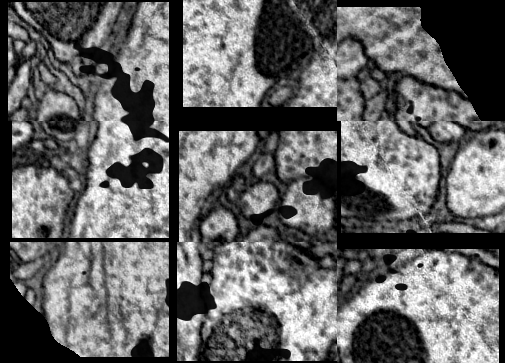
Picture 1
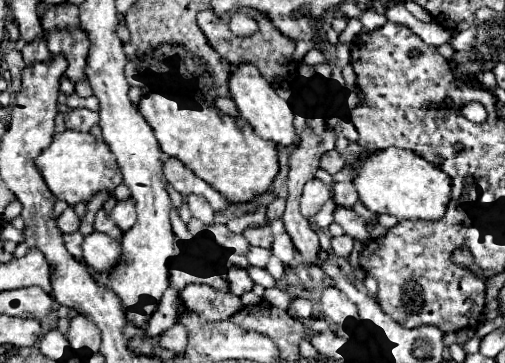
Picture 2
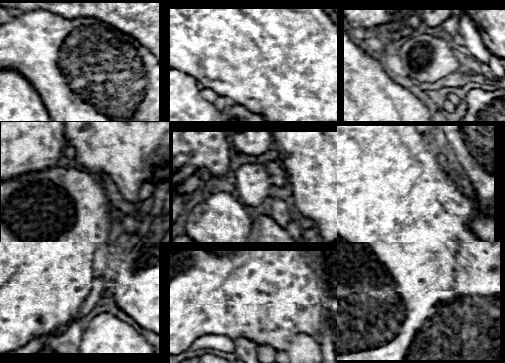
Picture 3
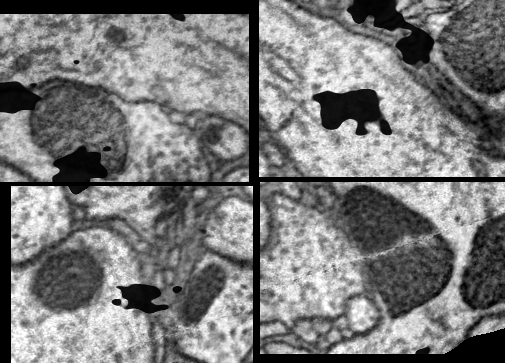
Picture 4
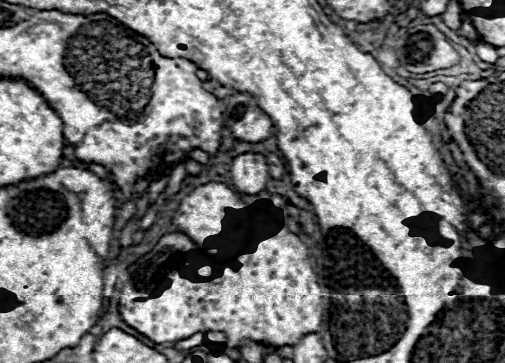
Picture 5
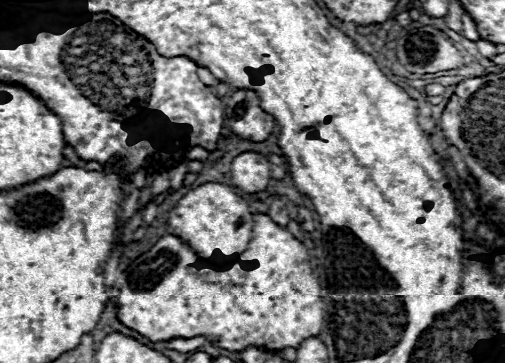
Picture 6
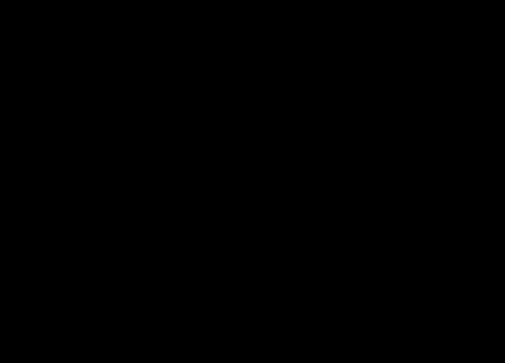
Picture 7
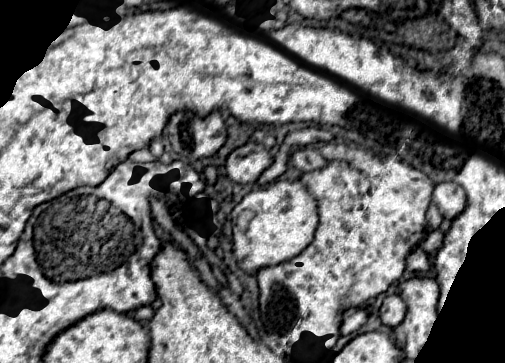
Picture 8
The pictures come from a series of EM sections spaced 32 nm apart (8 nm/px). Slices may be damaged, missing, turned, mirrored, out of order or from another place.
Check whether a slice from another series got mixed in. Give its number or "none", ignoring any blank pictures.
2

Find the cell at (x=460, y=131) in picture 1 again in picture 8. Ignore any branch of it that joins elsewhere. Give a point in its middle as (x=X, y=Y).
(x=393, y=310)

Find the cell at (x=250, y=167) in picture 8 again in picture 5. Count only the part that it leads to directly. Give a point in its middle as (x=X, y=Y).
(x=249, y=172)

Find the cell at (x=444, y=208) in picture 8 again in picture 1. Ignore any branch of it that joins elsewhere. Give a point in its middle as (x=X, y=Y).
(x=348, y=57)

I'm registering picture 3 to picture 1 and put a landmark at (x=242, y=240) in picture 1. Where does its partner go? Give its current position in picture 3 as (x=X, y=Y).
(x=227, y=148)

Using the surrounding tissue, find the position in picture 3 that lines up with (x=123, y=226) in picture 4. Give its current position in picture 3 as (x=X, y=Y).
(x=107, y=177)

